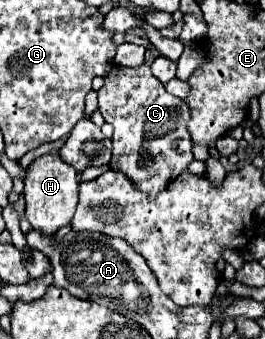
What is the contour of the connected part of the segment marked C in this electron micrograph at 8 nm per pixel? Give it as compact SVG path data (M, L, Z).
M114 66L98 92L98 110L102 112L104 120L114 126L110 168L130 176L138 190L150 194L150 198L154 198L154 194L158 194L158 190L166 186L170 178L182 174L190 160L194 160L192 140L186 130L190 120L188 106L184 100L166 94L164 84L154 78L150 66Z

